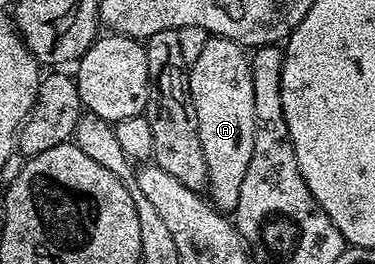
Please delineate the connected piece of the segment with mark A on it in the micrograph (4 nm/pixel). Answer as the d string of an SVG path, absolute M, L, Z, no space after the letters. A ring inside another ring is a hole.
M211 36L205 42L205 50L201 50L197 62L189 66L187 89L191 92L191 101L197 114L201 150L205 150L206 191L209 193L209 199L220 212L234 213L237 198L241 198L241 182L245 182L245 170L249 170L249 158L253 158L256 118L251 56L245 51L243 45L226 40L223 36Z

